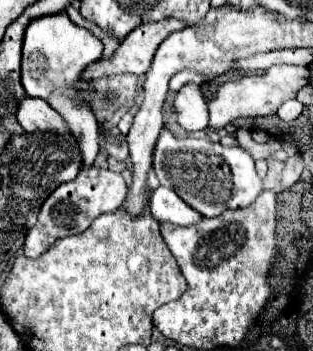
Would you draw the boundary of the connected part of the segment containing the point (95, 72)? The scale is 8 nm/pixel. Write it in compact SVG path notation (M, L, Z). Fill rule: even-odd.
M165 18L161 22L141 24L141 28L135 28L117 48L111 60L99 60L97 64L89 66L87 72L83 72L85 80L95 80L109 74L121 74L121 72L133 72L133 74L145 74L151 66L151 60L159 48L159 44L173 32L185 28L187 24L181 20Z

